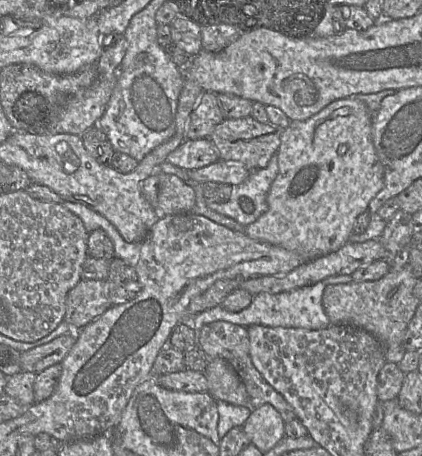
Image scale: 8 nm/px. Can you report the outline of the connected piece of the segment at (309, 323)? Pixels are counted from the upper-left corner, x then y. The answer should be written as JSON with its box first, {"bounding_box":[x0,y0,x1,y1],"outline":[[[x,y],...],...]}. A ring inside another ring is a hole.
{"bounding_box":[183,275,352,345],"outline":[[[336,275],[328,277],[314,285],[299,288],[293,291],[279,294],[259,293],[254,296],[251,304],[240,312],[230,312],[225,310],[221,305],[205,310],[185,318],[183,324],[189,325],[196,331],[197,345],[199,331],[206,324],[215,321],[226,321],[243,327],[252,325],[263,325],[267,327],[284,327],[284,328],[301,328],[307,330],[320,330],[328,328],[331,323],[323,307],[323,293],[325,288],[335,284],[345,284],[352,282],[352,275]]]}

